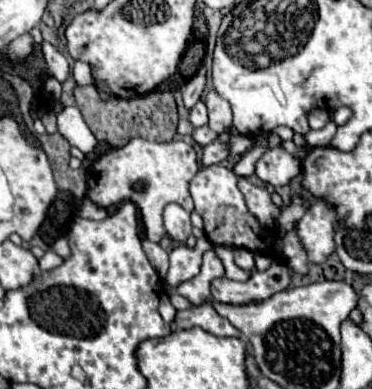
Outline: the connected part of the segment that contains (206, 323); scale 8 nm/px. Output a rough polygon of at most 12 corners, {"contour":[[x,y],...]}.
{"contour":[[212,303],[178,311],[178,329],[200,327],[218,337],[240,337]]}

